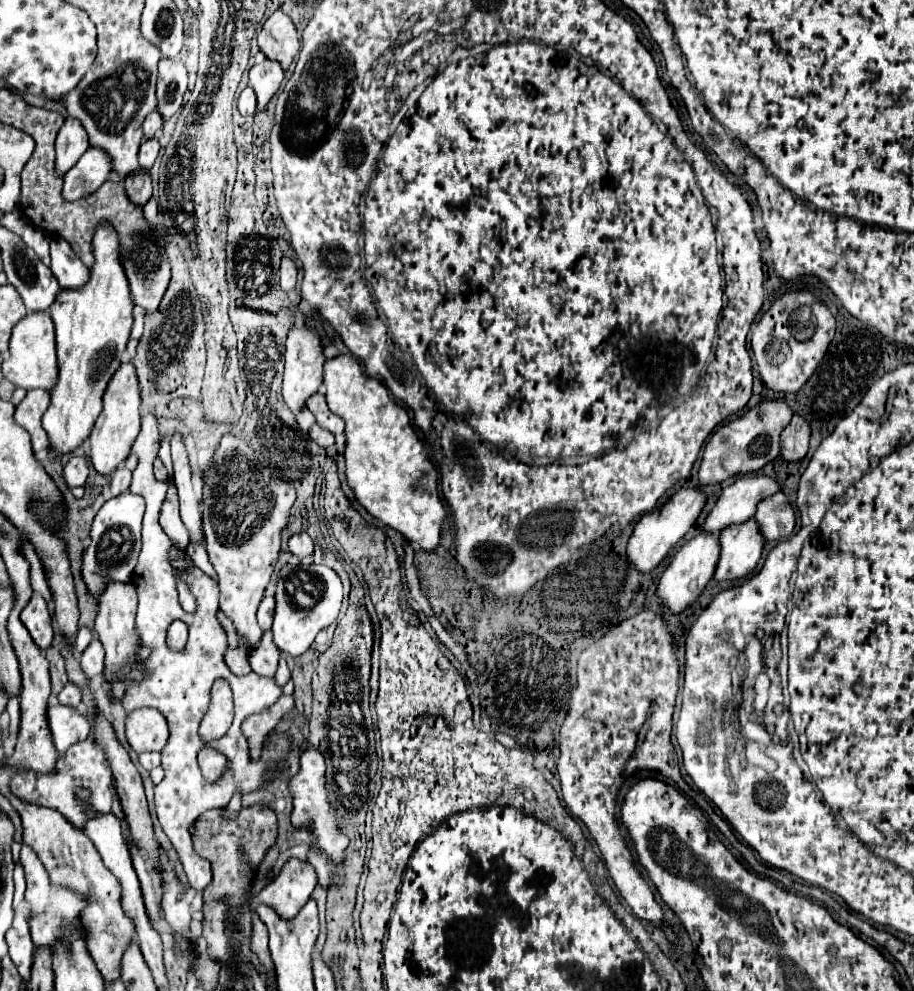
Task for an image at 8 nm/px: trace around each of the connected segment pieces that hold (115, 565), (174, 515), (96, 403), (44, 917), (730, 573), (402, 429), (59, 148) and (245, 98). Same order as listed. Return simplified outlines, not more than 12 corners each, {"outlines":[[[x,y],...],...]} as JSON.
{"outlines":[[[123,492],[101,506],[83,552],[93,596],[131,582],[145,502]],[[169,484],[161,508],[163,530],[181,548],[189,534],[179,518],[177,492]],[[111,222],[87,284],[49,310],[59,380],[43,428],[57,456],[91,434],[121,364],[133,296]],[[25,844],[21,862],[33,944],[51,946],[79,920],[81,896],[51,886]],[[755,520],[719,534],[715,582],[749,576],[763,550]],[[357,358],[325,362],[357,502],[421,550],[443,504],[407,410]],[[69,116],[55,142],[55,174],[67,174],[89,148],[87,132]],[[253,88],[239,94],[237,108],[243,116],[257,112]]]}

